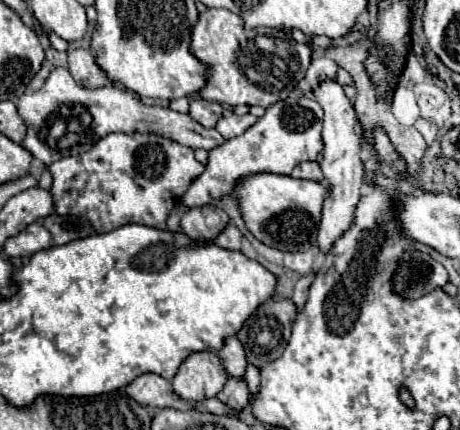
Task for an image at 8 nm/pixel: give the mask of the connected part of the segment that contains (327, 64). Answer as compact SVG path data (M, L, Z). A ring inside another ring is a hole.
M318 56L312 60L306 76L302 82L298 82L298 88L302 92L312 92L320 80L324 78L336 78L336 70L338 70L338 64L326 56Z

